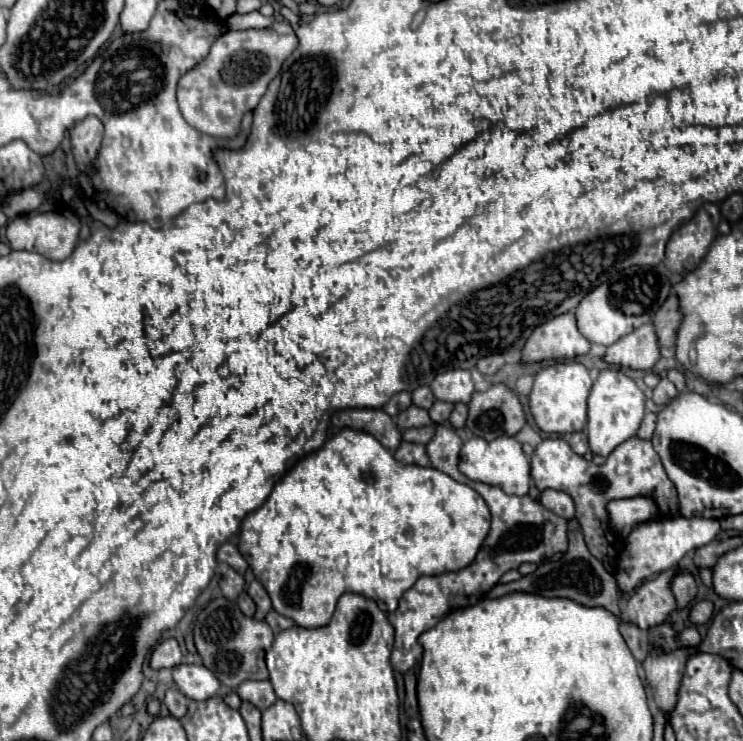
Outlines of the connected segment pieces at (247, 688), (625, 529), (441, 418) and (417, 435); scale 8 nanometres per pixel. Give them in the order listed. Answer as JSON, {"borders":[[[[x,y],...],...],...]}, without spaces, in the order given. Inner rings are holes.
{"borders":[[[[246,680],[238,686],[236,692],[244,702],[254,704],[258,710],[264,710],[264,708],[268,708],[276,702],[276,694],[274,694],[274,688],[272,688],[270,680],[262,680],[262,682]]],[[[642,496],[612,500],[612,502],[608,502],[606,510],[610,516],[610,526],[614,528],[614,532],[620,538],[626,538],[634,524],[646,522],[646,520],[654,518],[658,512],[656,502],[652,498],[642,498]]],[[[436,400],[436,402],[434,402],[434,406],[430,408],[430,418],[432,418],[432,422],[434,422],[434,424],[446,422],[446,420],[450,418],[452,410],[454,410],[454,404],[450,404],[450,402],[440,402],[440,400]]],[[[434,426],[408,428],[408,430],[402,432],[402,440],[406,440],[406,442],[414,442],[414,444],[428,444],[432,436],[434,436]]]]}

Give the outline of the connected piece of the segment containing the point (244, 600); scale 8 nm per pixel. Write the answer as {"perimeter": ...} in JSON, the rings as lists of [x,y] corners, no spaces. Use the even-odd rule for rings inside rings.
{"perimeter":[[[246,592],[240,594],[238,606],[240,606],[240,610],[242,610],[246,616],[254,616],[254,614],[256,614],[256,604],[254,604],[254,600],[252,600]]]}

